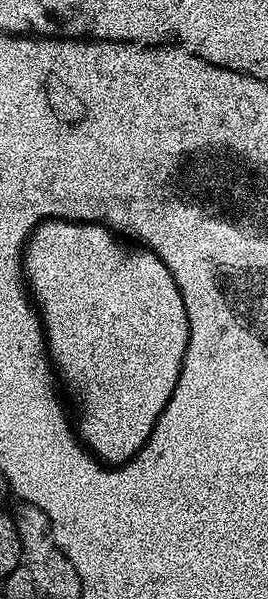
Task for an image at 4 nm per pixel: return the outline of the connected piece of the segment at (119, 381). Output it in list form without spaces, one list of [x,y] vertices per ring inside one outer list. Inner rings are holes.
[[[43,220],[33,232],[30,233],[30,239],[26,241],[26,251],[24,253],[24,275],[26,278],[26,283],[28,285],[29,291],[32,293],[33,303],[36,305],[42,322],[42,331],[46,334],[46,346],[48,349],[48,355],[50,358],[50,363],[56,373],[57,379],[60,381],[61,387],[64,389],[66,387],[66,392],[68,395],[74,399],[74,408],[78,411],[78,420],[76,416],[76,435],[103,464],[107,466],[117,466],[119,464],[125,464],[126,461],[133,458],[134,455],[141,450],[142,447],[148,442],[148,438],[152,434],[152,430],[156,426],[156,422],[160,418],[160,414],[164,410],[164,406],[168,406],[168,398],[174,396],[174,391],[176,390],[176,382],[180,378],[180,370],[182,369],[182,363],[186,357],[186,347],[188,346],[188,338],[190,337],[190,319],[186,313],[186,307],[184,306],[184,298],[180,294],[180,290],[176,286],[174,281],[174,276],[168,270],[168,266],[164,266],[164,262],[157,254],[150,251],[149,248],[142,246],[138,248],[125,248],[120,241],[114,236],[115,233],[111,231],[109,227],[103,226],[101,224],[83,224],[77,220]]]

